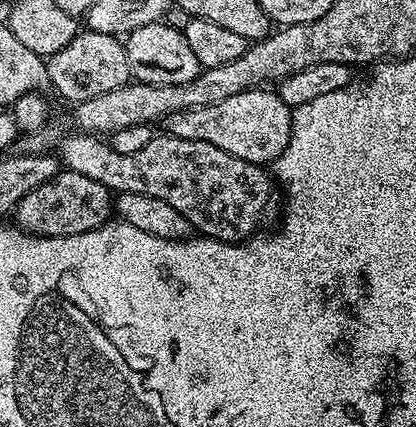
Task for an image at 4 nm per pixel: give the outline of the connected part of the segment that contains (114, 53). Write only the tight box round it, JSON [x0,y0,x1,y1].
[46,31,130,102]

